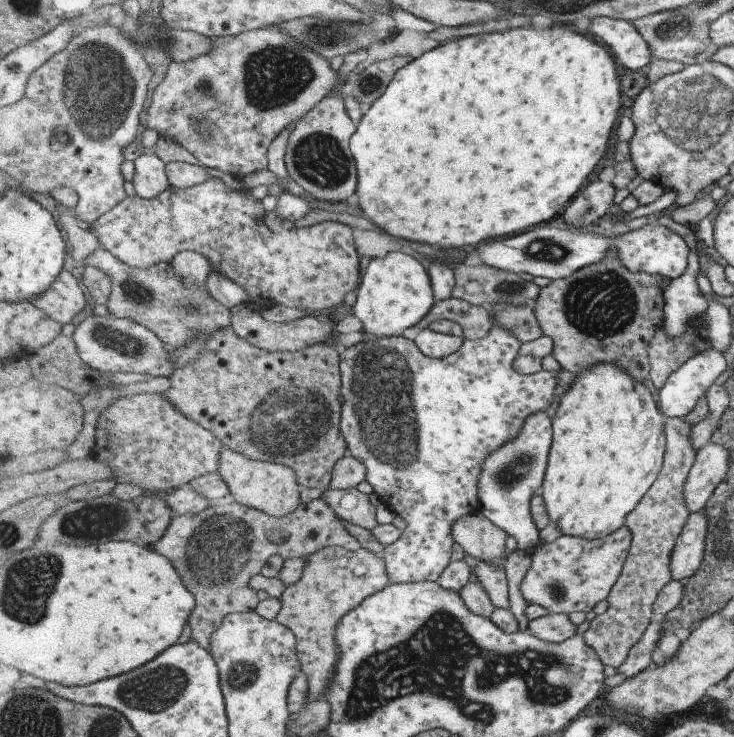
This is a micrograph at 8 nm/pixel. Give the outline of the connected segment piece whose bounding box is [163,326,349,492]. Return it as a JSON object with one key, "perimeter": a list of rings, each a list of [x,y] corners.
{"perimeter":[[[231,326],[211,336],[206,350],[195,363],[173,370],[172,387],[163,394],[189,418],[217,435],[225,446],[252,459],[289,465],[298,474],[301,486],[326,492],[336,465],[349,453],[341,427],[344,415],[341,352],[336,345],[325,343],[298,351],[266,351],[243,340]]]}

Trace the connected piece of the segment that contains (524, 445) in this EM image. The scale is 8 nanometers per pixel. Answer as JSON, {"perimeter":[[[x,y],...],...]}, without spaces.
{"perimeter":[[[539,411],[526,418],[522,432],[514,441],[507,441],[506,445],[494,450],[482,464],[482,476],[478,482],[480,510],[491,522],[513,535],[517,539],[518,550],[523,552],[530,553],[543,543],[540,528],[532,515],[532,500],[542,490],[553,441],[552,418],[546,411]]]}

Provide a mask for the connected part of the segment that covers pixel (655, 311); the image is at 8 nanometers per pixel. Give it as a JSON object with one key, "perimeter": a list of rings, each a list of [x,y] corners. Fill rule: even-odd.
{"perimeter":[[[615,249],[614,252],[607,253],[601,261],[578,270],[570,277],[551,281],[541,289],[533,309],[543,334],[553,339],[552,356],[561,368],[578,375],[602,362],[617,363],[627,369],[633,378],[642,381],[650,378],[650,346],[666,318],[666,297],[655,275],[634,273],[624,265],[618,250]]]}

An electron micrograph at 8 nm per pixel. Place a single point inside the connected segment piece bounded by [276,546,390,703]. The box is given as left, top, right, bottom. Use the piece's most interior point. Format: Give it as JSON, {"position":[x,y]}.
{"position":[336,580]}

